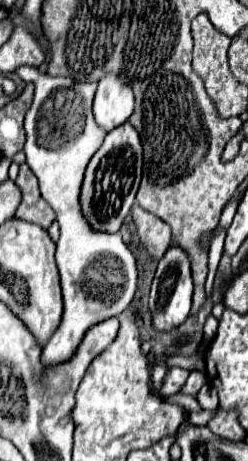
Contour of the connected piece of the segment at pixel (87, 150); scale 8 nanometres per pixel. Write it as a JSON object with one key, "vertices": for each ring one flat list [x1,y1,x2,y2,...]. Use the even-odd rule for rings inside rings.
{"vertices":[[18,67,16,75,26,83,34,83,34,103,24,119,26,129,26,163,40,181,40,193,54,209,60,223,60,239,56,247,56,265,62,281,64,315,62,323,42,351,42,367,56,367,76,355,88,327,104,319,122,315,134,299,138,285,138,267,132,251,120,233,94,231,80,213,80,185,84,169,102,145,106,131,96,125,92,115,92,99,96,83,74,83,68,77,52,77,38,73,34,67]]}

